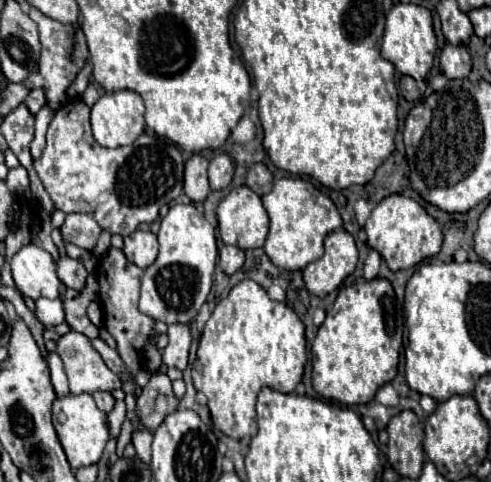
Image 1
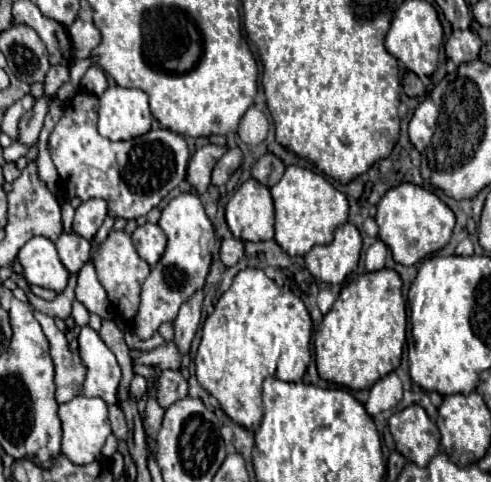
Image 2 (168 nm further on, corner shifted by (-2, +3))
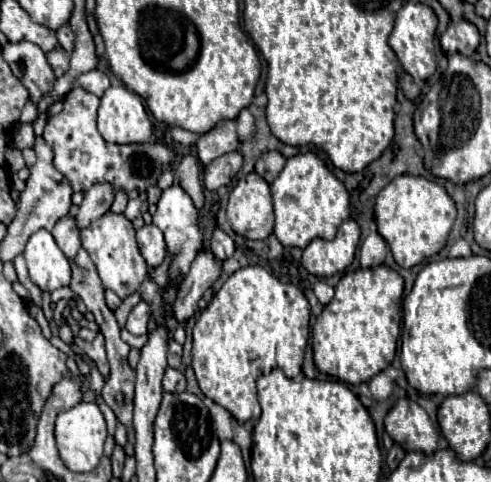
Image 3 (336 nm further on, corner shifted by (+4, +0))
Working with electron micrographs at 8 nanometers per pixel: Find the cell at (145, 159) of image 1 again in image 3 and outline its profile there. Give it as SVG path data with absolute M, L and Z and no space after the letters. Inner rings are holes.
M73 87L65 101L63 101L63 111L59 115L49 117L43 139L53 147L55 151L55 167L61 171L73 191L87 191L93 183L99 181L109 181L113 183L115 191L133 191L141 189L145 191L149 185L157 183L161 173L163 173L163 163L173 161L173 149L163 143L135 143L135 145L117 145L117 143L107 143L101 133L97 131L97 107L99 107L99 97L85 91L83 87Z

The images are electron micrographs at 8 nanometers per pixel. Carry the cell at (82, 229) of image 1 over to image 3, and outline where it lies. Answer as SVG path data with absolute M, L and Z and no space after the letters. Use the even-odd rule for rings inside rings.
M95 183L87 193L77 213L77 225L87 227L95 219L99 219L105 211L109 211L113 203L113 185L111 183Z

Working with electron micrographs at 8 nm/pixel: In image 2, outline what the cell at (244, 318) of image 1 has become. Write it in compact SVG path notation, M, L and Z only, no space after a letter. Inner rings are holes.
M259 268L241 270L231 288L219 298L213 314L203 324L201 344L195 356L197 380L199 384L219 400L223 412L239 426L247 430L257 430L261 424L261 384L267 376L275 376L283 382L299 382L311 360L311 318L297 294L287 288L279 288L271 278Z

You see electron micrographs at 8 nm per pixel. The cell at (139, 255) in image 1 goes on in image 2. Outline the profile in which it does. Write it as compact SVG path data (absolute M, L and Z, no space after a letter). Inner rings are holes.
M145 224L145 226L139 226L133 234L133 244L135 244L135 250L137 254L149 264L149 266L155 266L161 258L161 254L165 252L165 244L167 244L167 238L163 234L163 230L157 226L157 224Z

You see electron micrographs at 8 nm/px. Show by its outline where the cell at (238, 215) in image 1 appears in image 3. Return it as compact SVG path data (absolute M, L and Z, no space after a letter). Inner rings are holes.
M257 173L237 181L229 195L227 219L237 235L267 239L273 233L273 201L269 183Z

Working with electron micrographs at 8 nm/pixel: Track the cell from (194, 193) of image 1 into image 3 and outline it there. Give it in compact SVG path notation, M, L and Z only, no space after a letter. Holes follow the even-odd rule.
M221 121L211 131L203 133L197 141L197 153L203 165L209 165L213 159L225 155L227 151L237 151L241 141L237 137L237 121Z

